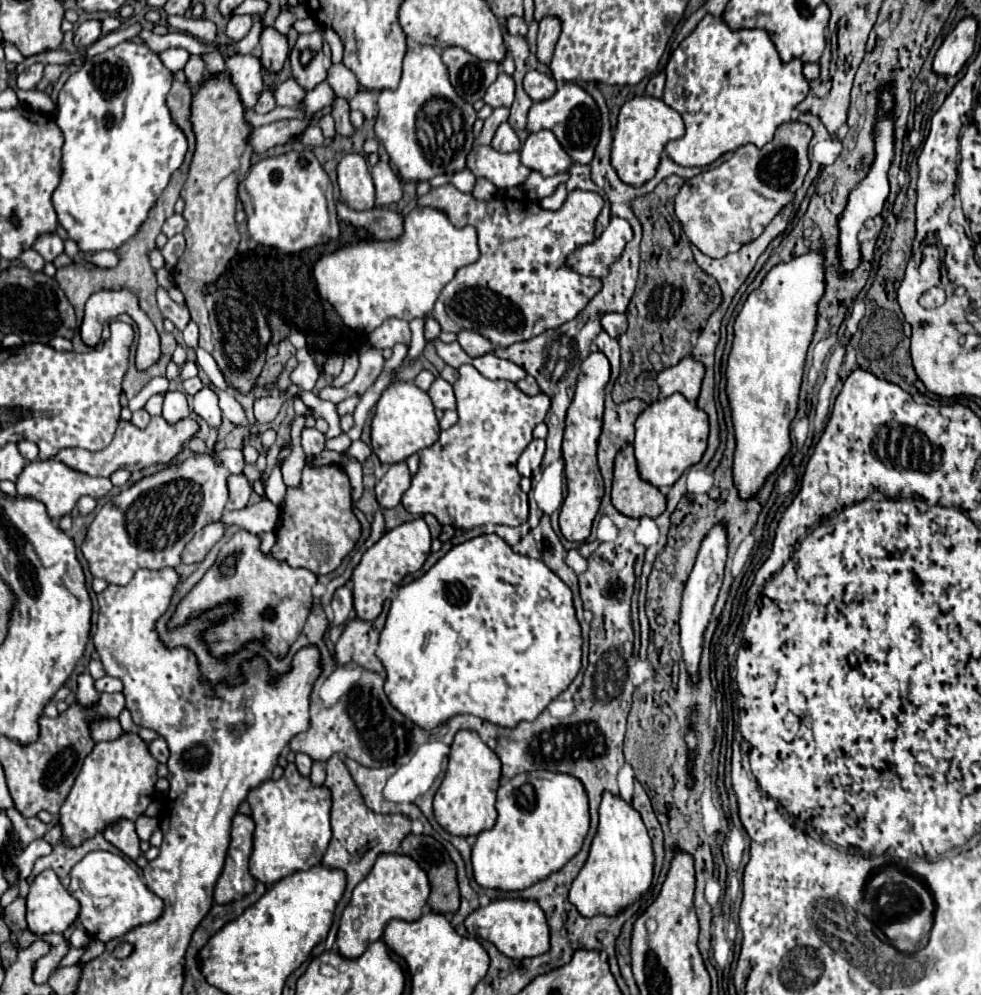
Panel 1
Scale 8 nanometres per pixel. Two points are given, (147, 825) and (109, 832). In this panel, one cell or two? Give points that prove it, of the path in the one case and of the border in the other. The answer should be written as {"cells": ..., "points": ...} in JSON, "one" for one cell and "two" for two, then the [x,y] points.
{"cells":"two","points":[[135,822],[136,833],[138,834],[138,837],[140,838],[141,842]]}

